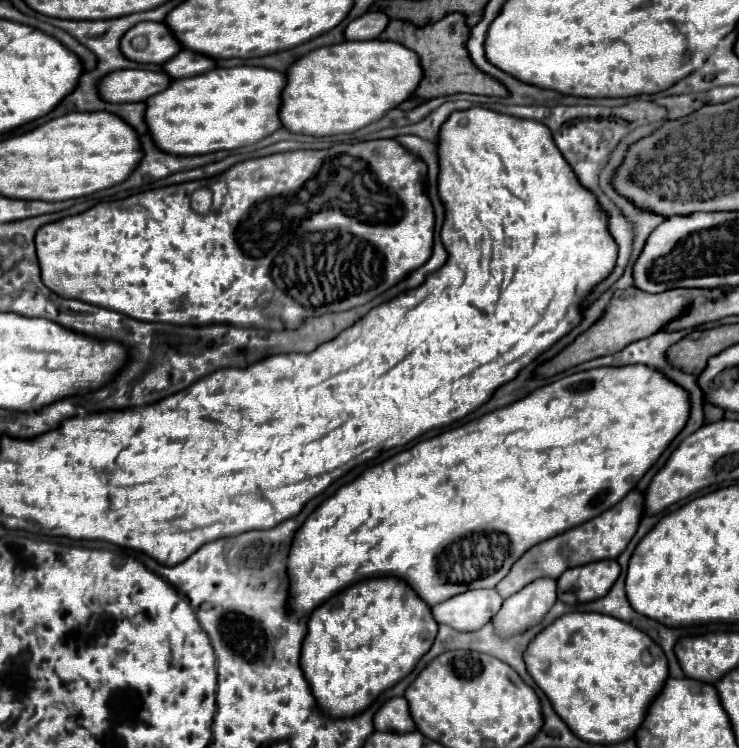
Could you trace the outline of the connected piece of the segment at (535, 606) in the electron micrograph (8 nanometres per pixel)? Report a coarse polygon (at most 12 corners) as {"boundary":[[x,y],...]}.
{"boundary":[[541,578],[509,596],[493,622],[501,636],[537,624],[557,600]]}

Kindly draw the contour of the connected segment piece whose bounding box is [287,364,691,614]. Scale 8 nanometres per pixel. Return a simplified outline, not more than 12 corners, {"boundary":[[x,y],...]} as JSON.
{"boundary":[[651,366],[565,376],[367,468],[289,610],[435,606],[623,500],[687,424]]}

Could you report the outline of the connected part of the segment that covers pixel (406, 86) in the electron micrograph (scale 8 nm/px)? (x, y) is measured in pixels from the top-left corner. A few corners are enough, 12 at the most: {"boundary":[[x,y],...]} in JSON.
{"boundary":[[341,42],[285,72],[279,118],[355,132],[423,78],[397,42]]}

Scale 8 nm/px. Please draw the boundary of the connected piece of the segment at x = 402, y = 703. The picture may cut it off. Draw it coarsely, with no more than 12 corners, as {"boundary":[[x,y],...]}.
{"boundary":[[387,700],[373,716],[379,732],[413,732],[407,700]]}

